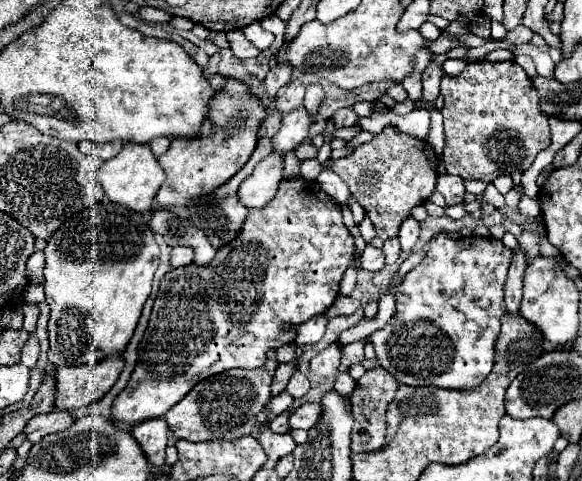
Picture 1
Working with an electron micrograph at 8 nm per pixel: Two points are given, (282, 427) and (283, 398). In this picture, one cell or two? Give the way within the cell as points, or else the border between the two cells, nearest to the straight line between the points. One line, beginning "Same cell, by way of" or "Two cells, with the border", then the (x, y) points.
Two cells, with the border (268, 424), (271, 424), (279, 415), (281, 415), (281, 413), (284, 413), (286, 410), (289, 410)

